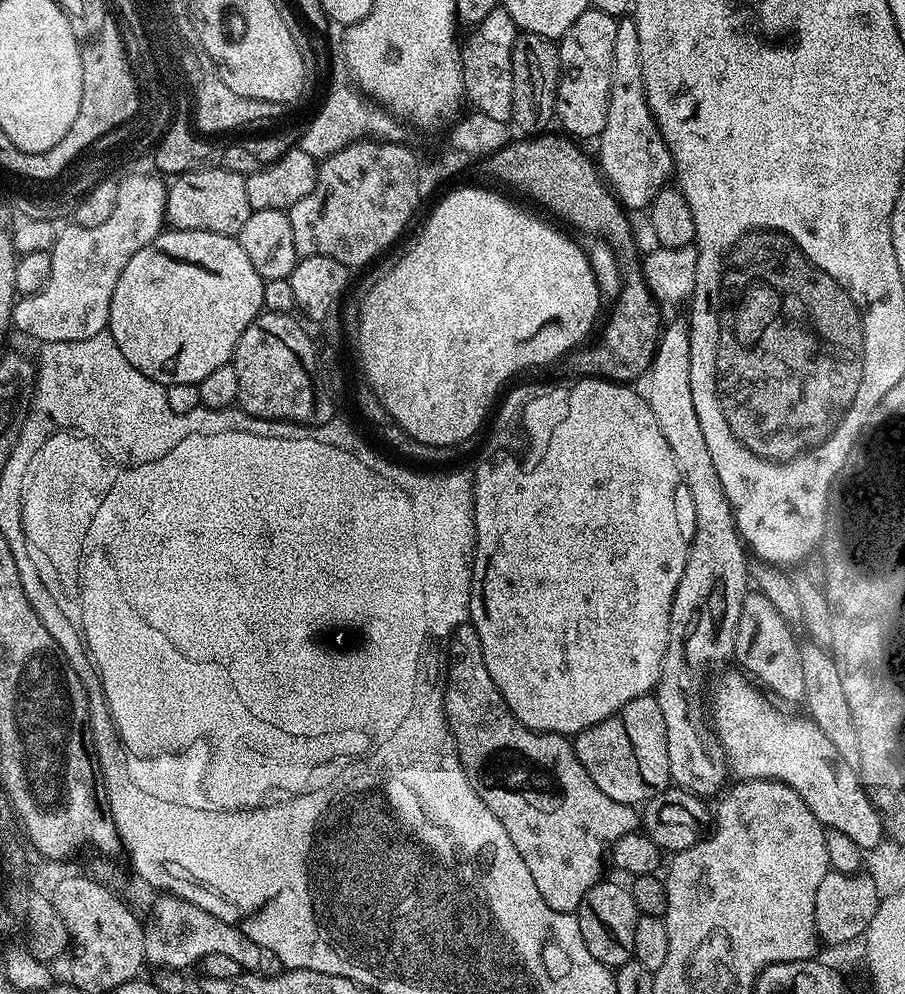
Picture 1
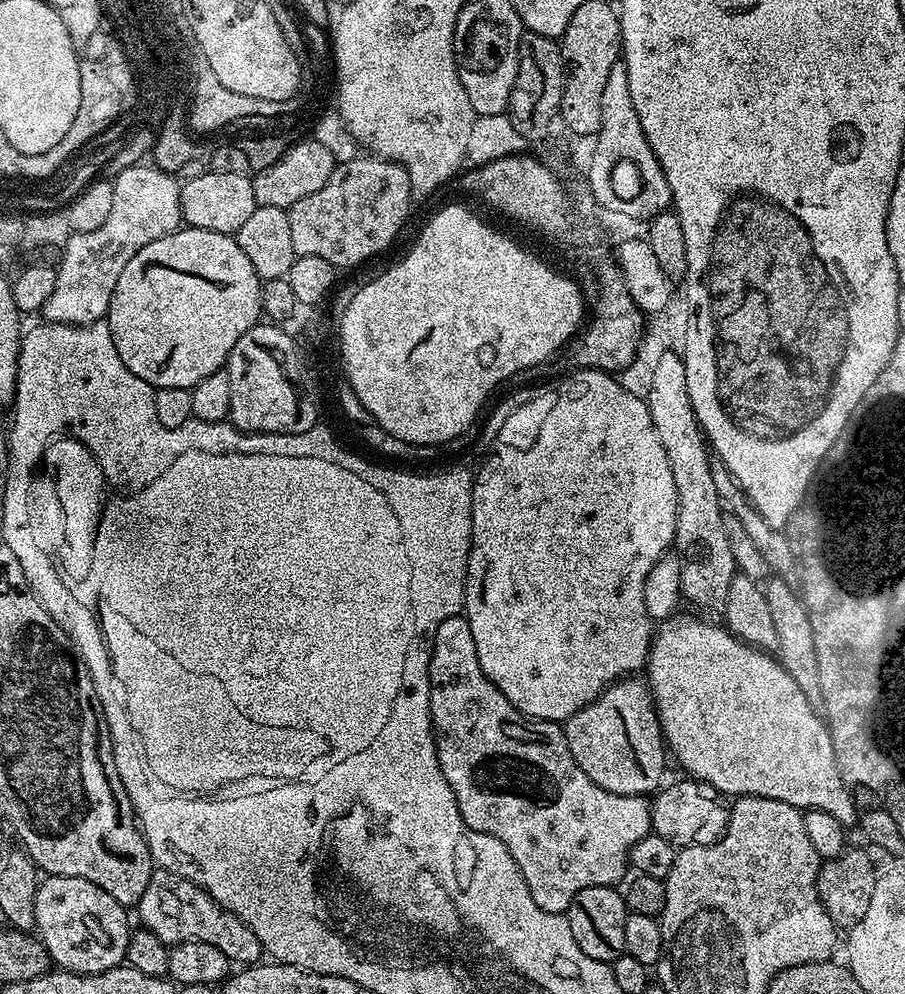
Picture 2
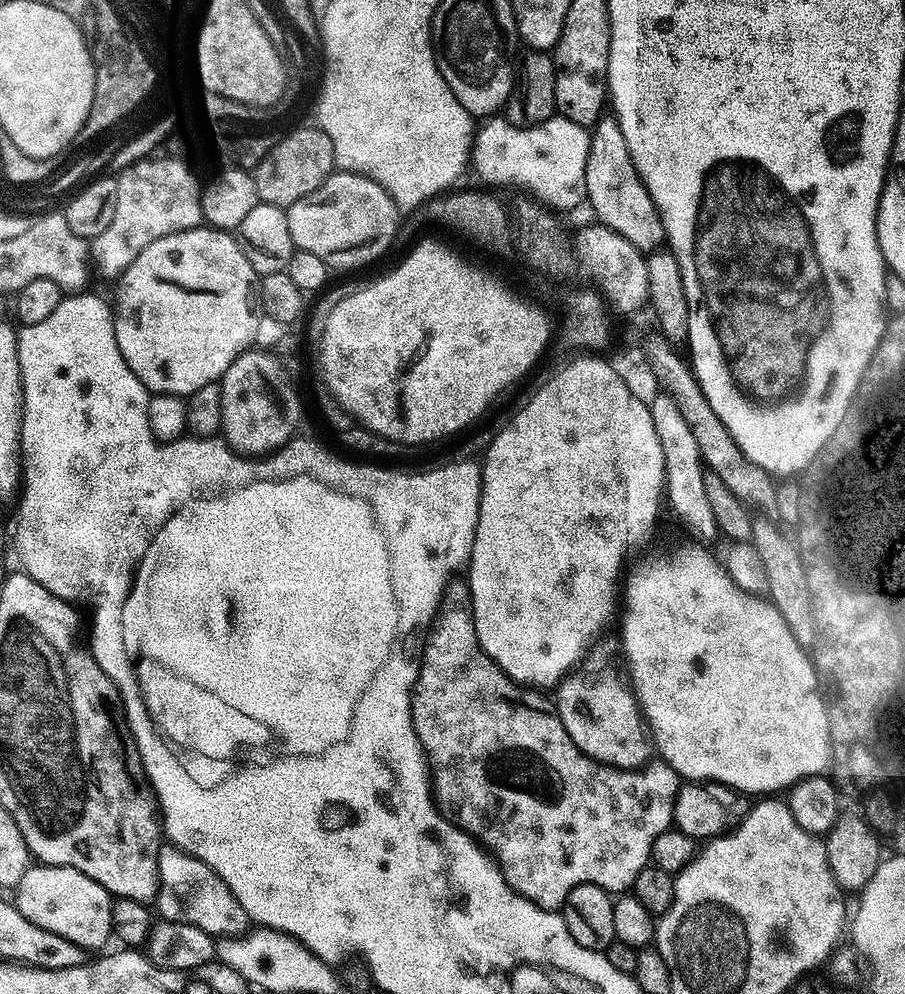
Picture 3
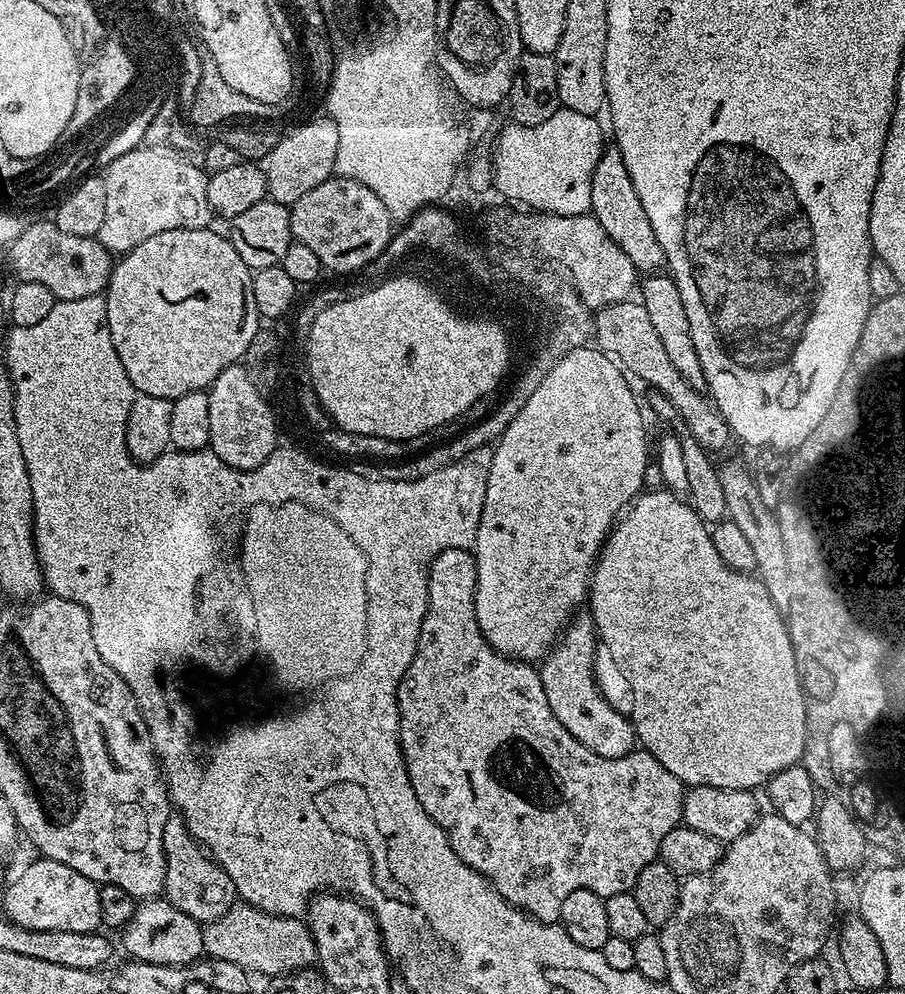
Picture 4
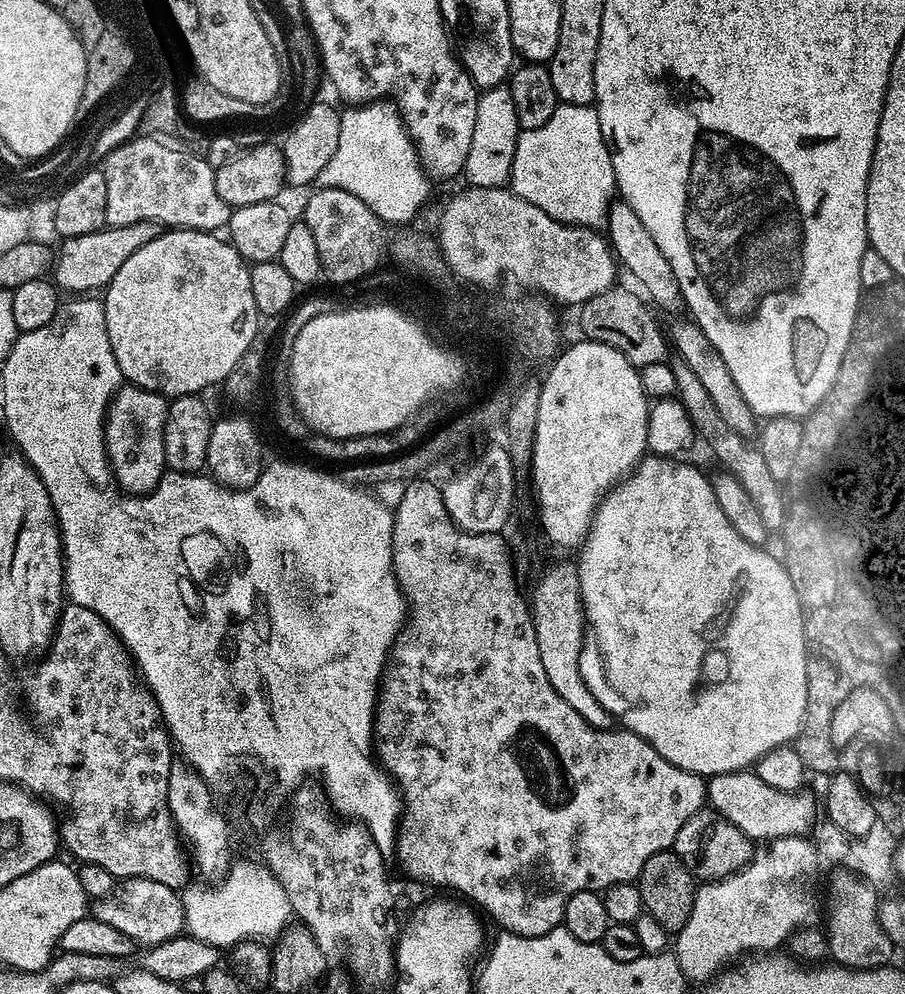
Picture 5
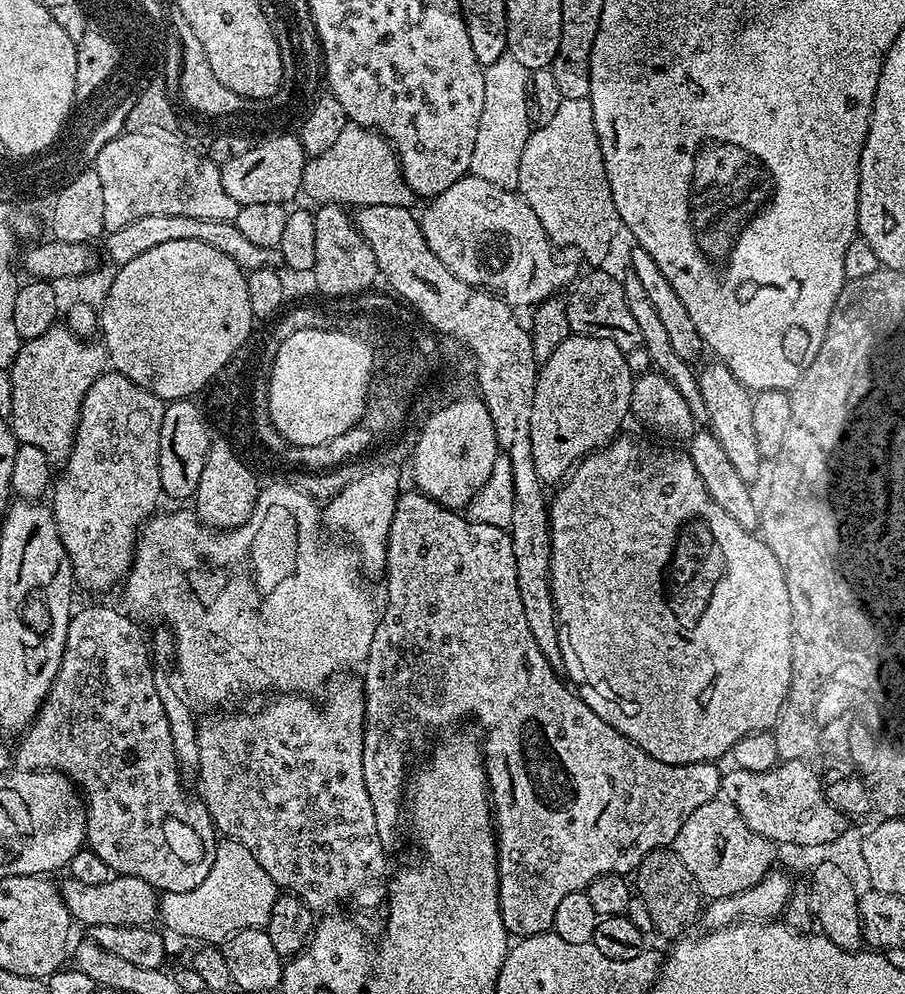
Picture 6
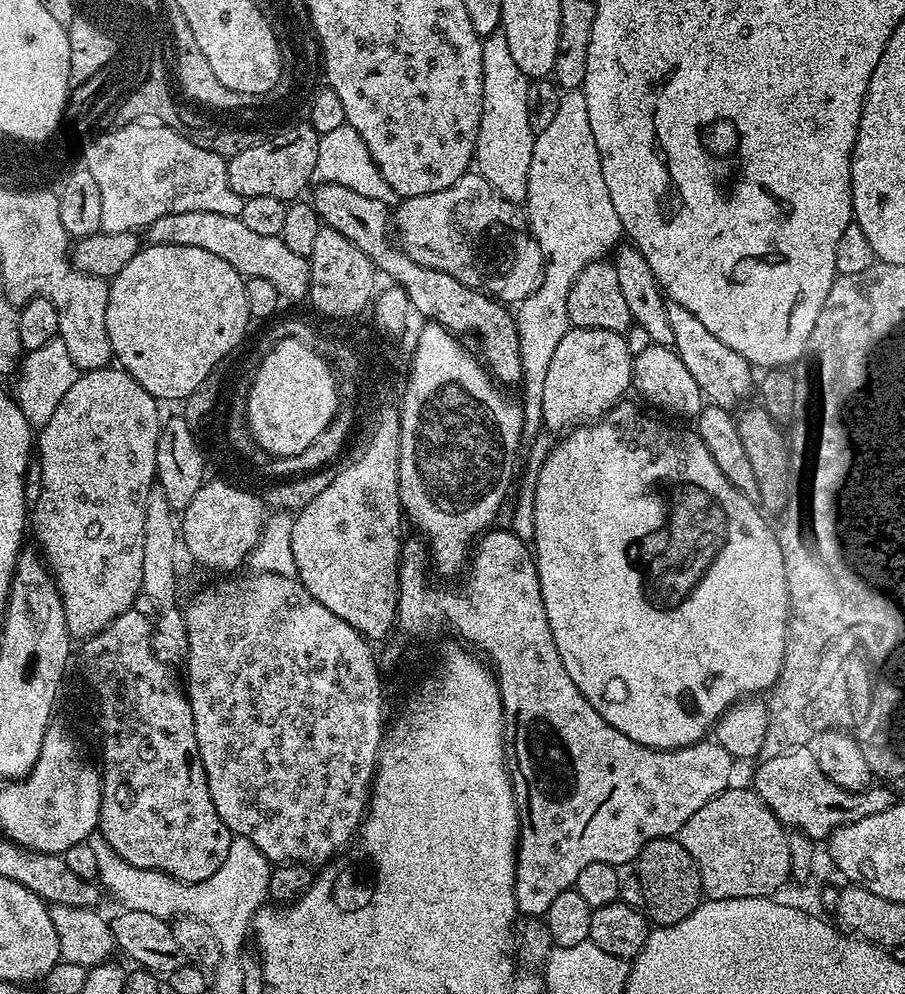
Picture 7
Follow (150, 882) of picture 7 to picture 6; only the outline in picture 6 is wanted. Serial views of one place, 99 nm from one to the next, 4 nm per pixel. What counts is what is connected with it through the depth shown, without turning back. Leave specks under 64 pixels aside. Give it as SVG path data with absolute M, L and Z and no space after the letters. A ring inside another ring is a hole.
M224 838L217 843L210 873L200 886L194 890L166 892L159 897L158 918L169 933L196 938L206 944L222 944L240 930L267 927L277 895L275 882L254 854L237 840ZM248 908L256 908L256 916L244 916Z

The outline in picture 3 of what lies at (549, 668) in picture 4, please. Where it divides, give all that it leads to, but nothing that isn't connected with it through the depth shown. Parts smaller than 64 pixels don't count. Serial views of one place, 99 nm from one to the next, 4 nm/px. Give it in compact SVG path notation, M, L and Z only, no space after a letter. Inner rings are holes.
M599 648L583 661L578 671L562 680L555 689L554 711L562 726L566 726L566 734L570 734L574 746L578 746L578 750L582 750L589 759L606 768L612 768L612 762L620 762L620 770L638 770L638 762L642 762L640 758L648 756L644 743L650 739L650 733L647 727L638 730L636 715L641 711L634 710L640 708L635 691L622 672L620 677L607 650Z

